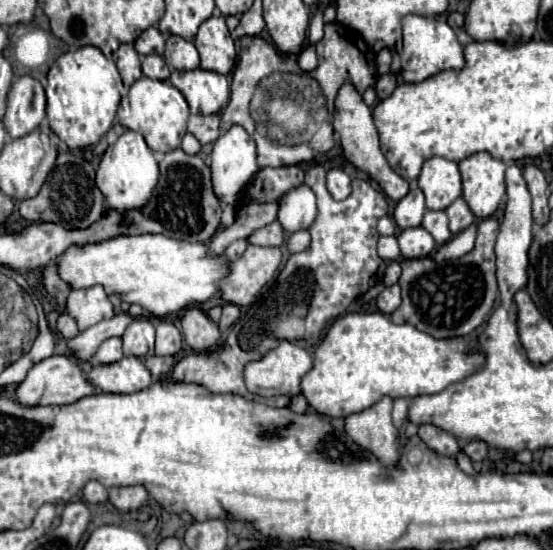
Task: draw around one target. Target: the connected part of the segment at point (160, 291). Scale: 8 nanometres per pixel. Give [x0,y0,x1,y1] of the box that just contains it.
[58,235,232,317]

